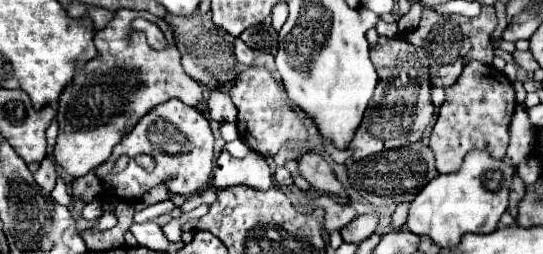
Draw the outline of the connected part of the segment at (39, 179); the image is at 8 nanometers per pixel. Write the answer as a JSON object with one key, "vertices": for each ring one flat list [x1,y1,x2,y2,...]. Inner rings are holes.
{"vertices":[[48,156,42,160,38,172,34,174,34,180,38,186,42,186,46,192,52,192,56,186,56,168,54,168,54,160]]}

